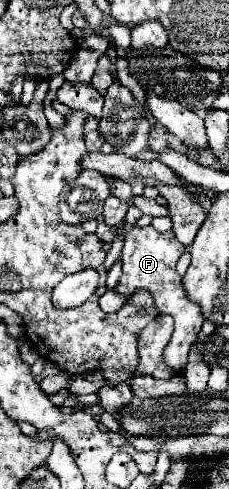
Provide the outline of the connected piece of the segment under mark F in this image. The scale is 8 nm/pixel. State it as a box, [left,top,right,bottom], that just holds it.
[113,225,203,371]

